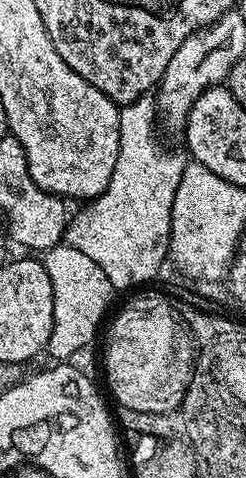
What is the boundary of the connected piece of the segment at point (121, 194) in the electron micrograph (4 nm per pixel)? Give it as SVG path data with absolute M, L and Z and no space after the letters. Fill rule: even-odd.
M151 96L138 98L136 102L131 102L128 106L122 107L119 112L119 143L117 144L117 165L113 168L113 176L109 176L109 184L105 188L105 192L101 192L99 197L88 201L84 210L79 210L71 218L71 223L67 226L67 231L64 232L62 241L68 246L77 248L77 252L82 252L83 255L89 256L89 260L93 260L93 264L97 264L97 268L101 268L101 272L105 272L105 276L109 276L109 284L116 291L127 290L130 286L141 286L143 288L146 282L151 282L159 274L159 269L163 266L163 261L166 263L169 258L171 249L171 221L173 220L173 196L177 196L177 184L181 184L181 176L185 172L189 158L182 149L166 150L159 143L160 131L157 129L157 107L156 99Z

